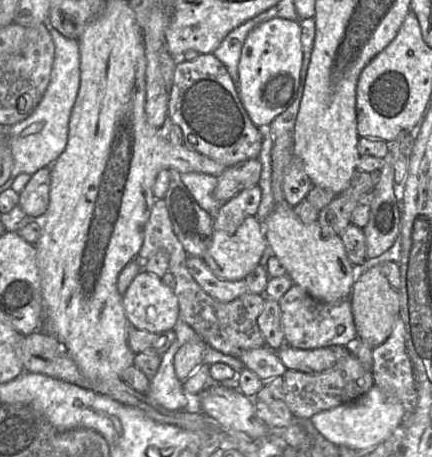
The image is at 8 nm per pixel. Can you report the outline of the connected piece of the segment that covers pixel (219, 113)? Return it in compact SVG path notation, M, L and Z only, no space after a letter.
M213 53L199 54L192 61L177 59L168 118L181 128L185 147L227 167L256 159L260 154L262 134L244 109L226 67Z

